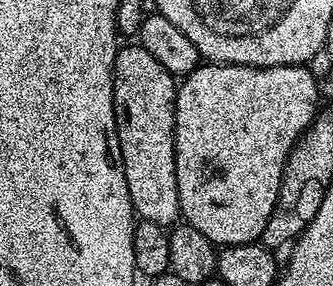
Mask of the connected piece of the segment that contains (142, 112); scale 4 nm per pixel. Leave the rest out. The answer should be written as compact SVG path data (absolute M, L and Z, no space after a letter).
M132 43L118 50L113 67L113 107L117 123L117 139L121 147L121 159L125 167L125 183L129 187L129 199L139 221L171 227L180 220L179 192L177 191L177 163L175 162L175 94L176 78L172 77L145 47Z

